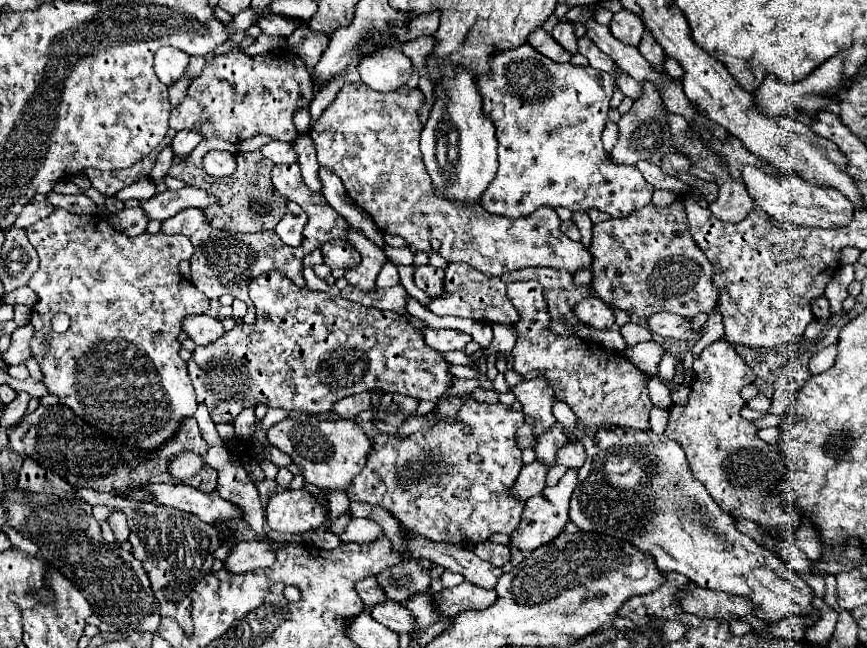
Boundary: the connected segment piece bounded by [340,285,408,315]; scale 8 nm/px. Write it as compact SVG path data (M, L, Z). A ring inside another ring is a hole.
M348 285L344 291L340 291L340 297L346 297L348 301L356 301L368 307L376 307L376 309L390 309L396 311L400 315L406 315L406 299L408 293L404 291L402 285L398 287L390 287L390 289L378 289L372 293L364 293L352 285Z

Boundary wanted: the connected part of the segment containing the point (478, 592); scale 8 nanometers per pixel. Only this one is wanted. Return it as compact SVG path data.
M462 583L458 587L434 593L434 599L436 599L442 613L456 615L466 609L480 609L482 611L482 609L490 607L498 599L498 593L496 593L496 589L486 591L482 587Z

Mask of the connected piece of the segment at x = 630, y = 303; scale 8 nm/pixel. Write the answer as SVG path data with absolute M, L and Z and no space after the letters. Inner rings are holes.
M682 199L668 207L650 203L628 217L596 223L588 251L592 255L590 285L604 303L628 315L648 319L654 313L668 311L692 319L702 311L712 313L718 303L714 267L690 239Z

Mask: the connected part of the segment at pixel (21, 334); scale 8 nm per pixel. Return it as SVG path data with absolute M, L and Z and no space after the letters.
M28 323L24 327L18 327L14 333L12 333L12 345L10 349L2 355L2 359L8 363L8 365L20 365L20 363L26 363L30 357L32 357L32 351L30 351L30 339L34 337L34 325Z

